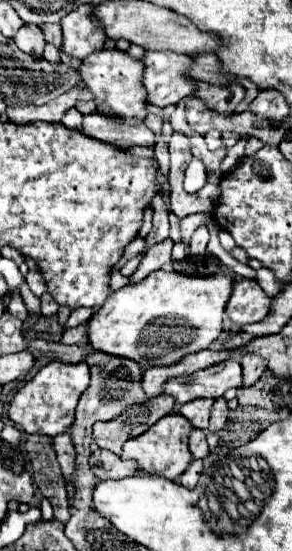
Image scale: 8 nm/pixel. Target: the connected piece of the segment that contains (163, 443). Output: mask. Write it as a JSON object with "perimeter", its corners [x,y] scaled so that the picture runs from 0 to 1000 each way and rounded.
{"perimeter":[[[586,751],[586,759],[558,759],[558,766],[538,766],[503,788],[483,788],[476,795],[455,795],[449,802],[421,806],[414,831],[449,831],[469,838],[469,849],[510,860],[545,860],[579,871],[606,871],[613,860],[647,846],[654,820],[647,820],[647,788],[661,773],[640,766],[640,759],[613,759],[613,751]]]}

